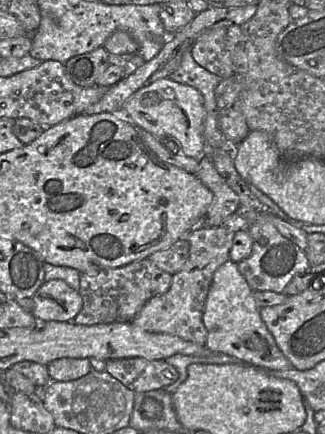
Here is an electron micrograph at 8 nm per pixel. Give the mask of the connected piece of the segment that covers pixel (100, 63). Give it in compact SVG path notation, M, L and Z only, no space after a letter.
M103 47L77 55L64 63L66 73L81 87L96 85L97 78L110 65L110 53Z

